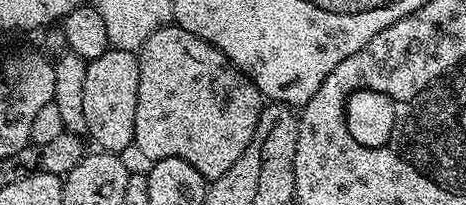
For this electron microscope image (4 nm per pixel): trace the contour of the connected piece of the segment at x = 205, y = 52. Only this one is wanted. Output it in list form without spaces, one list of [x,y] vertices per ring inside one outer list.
[[[173,22],[156,30],[136,55],[140,66],[140,94],[136,102],[133,147],[150,162],[184,158],[184,162],[192,162],[200,170],[207,182],[228,174],[232,162],[244,154],[254,137],[254,127],[264,107],[264,97],[258,87],[219,48]]]

